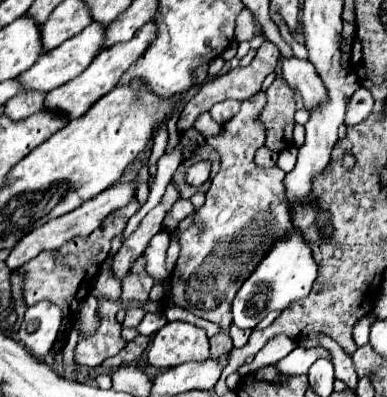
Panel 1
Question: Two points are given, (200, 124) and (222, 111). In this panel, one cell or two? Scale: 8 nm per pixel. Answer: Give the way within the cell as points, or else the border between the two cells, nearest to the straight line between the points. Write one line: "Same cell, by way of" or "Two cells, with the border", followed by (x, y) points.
Two cells, with the border (209, 112), (211, 114), (211, 117), (217, 123), (219, 123), (219, 125), (222, 126)

